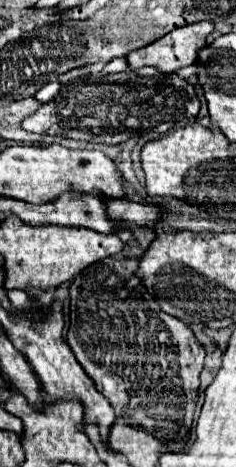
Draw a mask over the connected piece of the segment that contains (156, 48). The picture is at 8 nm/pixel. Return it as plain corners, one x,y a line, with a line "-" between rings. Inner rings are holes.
207,21
191,23
191,25
185,25
185,27
177,27
171,33
163,35
161,39
157,39
155,43
151,43
147,47
141,47
141,49
131,51
129,55
125,55
127,65
129,65
129,69
139,69
139,67
149,65
149,67
155,67
161,73
175,73
181,67
189,67
189,65
195,63
197,51
207,45
207,37
211,35
211,31
213,31
213,23
207,23

